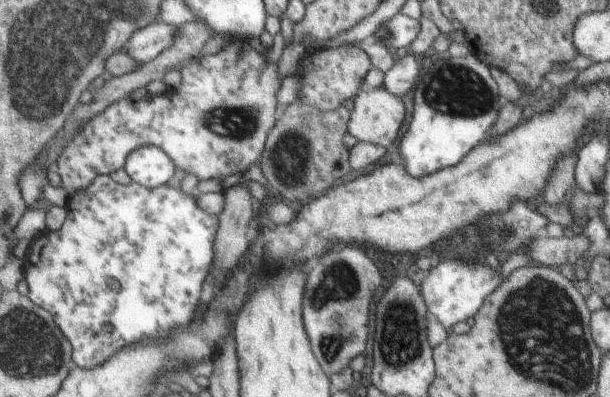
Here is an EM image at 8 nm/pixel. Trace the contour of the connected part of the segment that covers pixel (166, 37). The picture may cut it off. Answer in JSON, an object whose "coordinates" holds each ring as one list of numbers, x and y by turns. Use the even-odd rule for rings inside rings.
{"coordinates":[[157,22,139,30,134,37,130,37,128,56,132,59,137,67,145,63,154,61,160,56,160,52,168,49,174,43,174,37,178,35,178,27,170,23]]}

